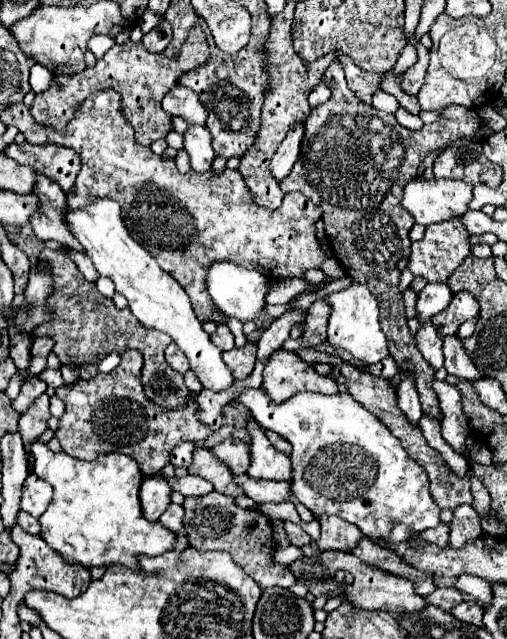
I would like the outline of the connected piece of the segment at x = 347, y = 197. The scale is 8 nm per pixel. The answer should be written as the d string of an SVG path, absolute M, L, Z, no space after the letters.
M336 62L330 64L330 68L324 74L324 80L334 80L332 84L332 96L328 102L312 108L308 120L304 122L304 140L300 146L300 156L292 168L292 172L280 182L280 188L284 194L288 192L302 192L308 196L314 204L322 208L324 218L324 232L332 246L334 256L340 260L342 268L352 280L358 280L368 286L368 290L376 296L378 308L380 308L380 326L388 340L390 356L396 360L400 372L412 372L412 378L416 380L416 392L420 396L420 404L424 408L424 416L436 416L436 420L442 420L442 410L438 396L432 388L434 380L434 368L424 360L420 350L416 348L416 340L412 332L406 326L404 316L404 300L398 292L398 280L402 270L408 264L410 256L410 238L408 232L414 226L412 216L400 206L404 184L418 176L418 166L422 160L432 154L434 150L452 144L454 140L460 140L464 136L474 136L480 130L480 118L476 110L464 108L464 106L448 106L442 110L442 116L430 124L418 130L406 130L402 128L394 114L380 112L360 100L356 100L356 94L348 88L344 80L344 68Z

